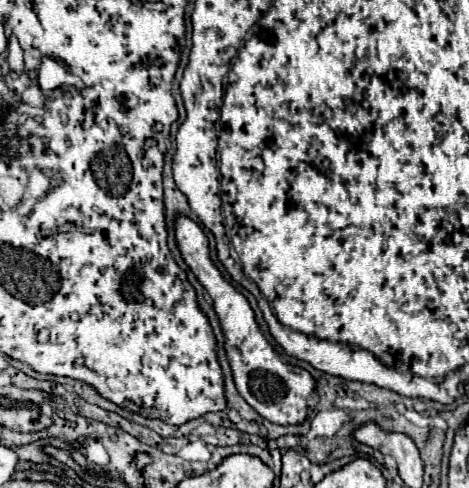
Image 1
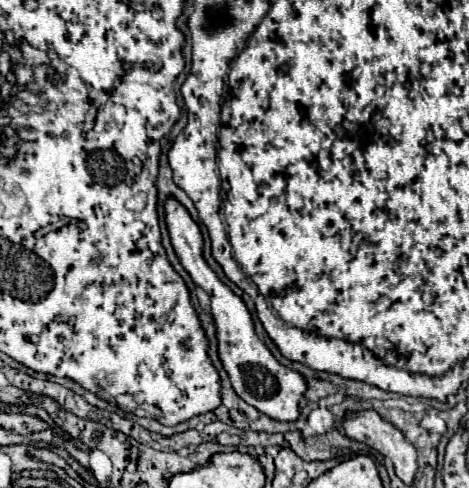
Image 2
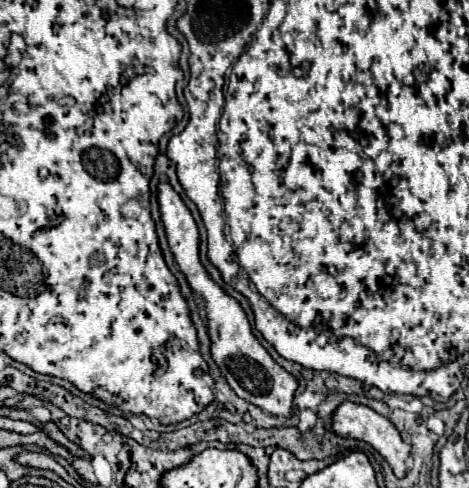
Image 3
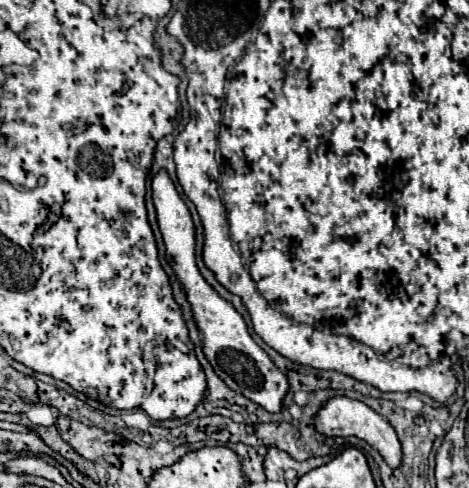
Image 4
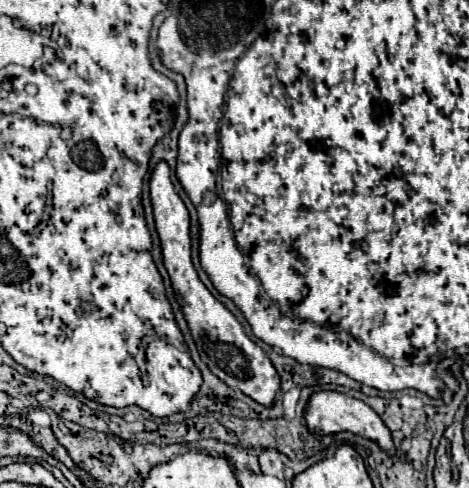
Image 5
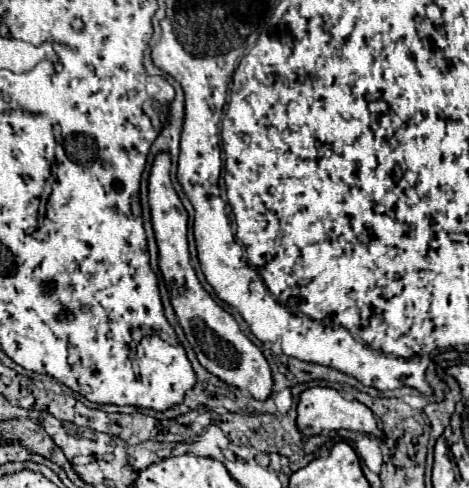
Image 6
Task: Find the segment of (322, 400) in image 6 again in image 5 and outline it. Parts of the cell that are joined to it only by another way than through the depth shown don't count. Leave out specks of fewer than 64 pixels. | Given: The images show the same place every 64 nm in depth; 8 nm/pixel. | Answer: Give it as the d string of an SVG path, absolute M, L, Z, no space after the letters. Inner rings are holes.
M320 390L320 392L312 392L308 398L308 404L304 408L304 420L306 420L306 428L312 434L336 434L336 432L352 432L370 440L376 440L380 444L380 448L384 448L388 454L394 454L394 444L392 444L392 436L390 430L384 426L384 422L380 420L380 416L362 400L356 398L346 398L340 392L332 392L332 390Z

